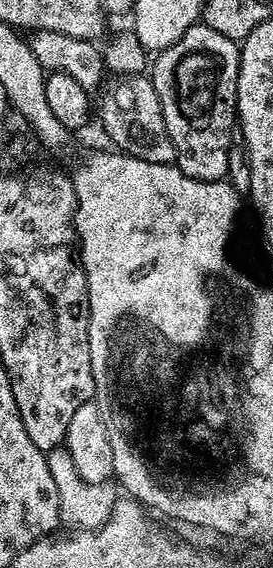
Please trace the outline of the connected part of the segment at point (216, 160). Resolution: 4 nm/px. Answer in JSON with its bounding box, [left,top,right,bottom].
[151,21,241,183]

